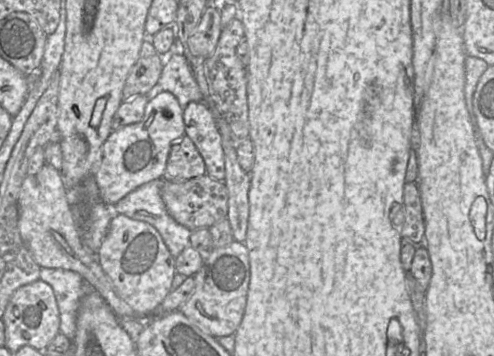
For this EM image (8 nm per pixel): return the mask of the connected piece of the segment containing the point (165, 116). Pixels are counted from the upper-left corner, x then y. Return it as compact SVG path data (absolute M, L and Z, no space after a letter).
M162 91L148 101L141 121L114 130L102 145L101 157L96 162L96 171L93 174L99 189L100 200L106 204L115 205L139 186L155 179L161 179L172 144L183 136L185 136L183 108L173 94Z

